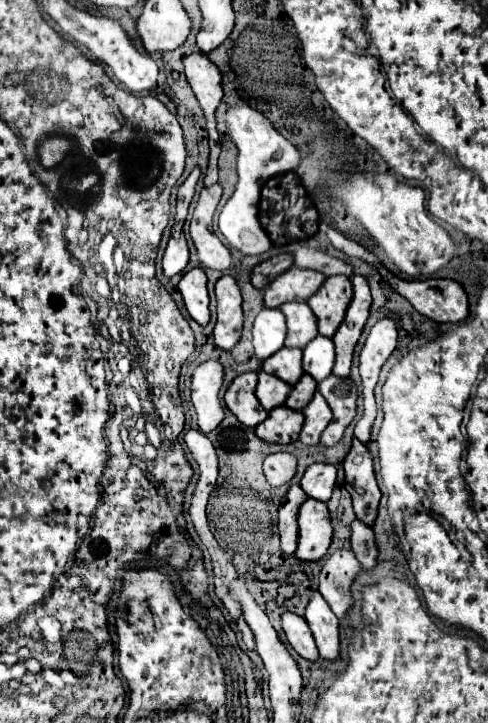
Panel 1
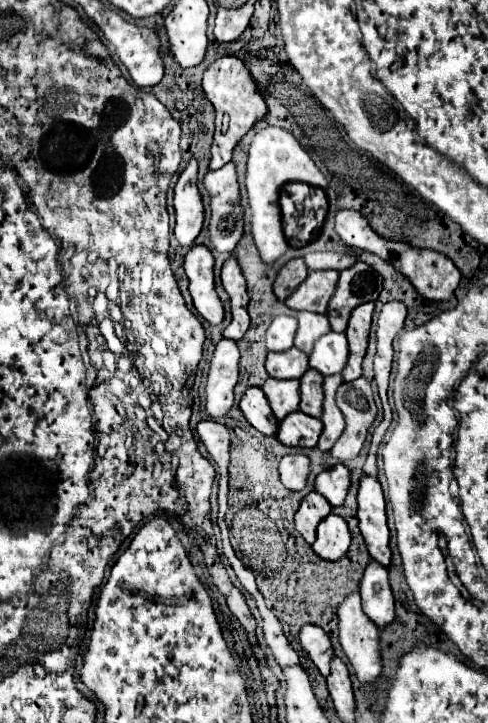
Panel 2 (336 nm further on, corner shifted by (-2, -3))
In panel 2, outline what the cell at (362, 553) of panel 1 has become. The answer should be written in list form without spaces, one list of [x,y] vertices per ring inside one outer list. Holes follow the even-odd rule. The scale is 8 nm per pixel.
[[[371,559],[361,577],[359,591],[361,591],[363,609],[369,615],[369,619],[373,619],[375,625],[385,627],[385,623],[389,623],[395,617],[393,593],[387,579],[387,567]]]

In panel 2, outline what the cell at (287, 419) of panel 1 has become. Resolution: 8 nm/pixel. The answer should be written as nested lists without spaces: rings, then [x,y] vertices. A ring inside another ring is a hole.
[[[295,411],[295,413],[289,413],[279,423],[275,437],[283,445],[289,445],[289,447],[315,447],[319,435],[321,435],[321,429],[323,429],[323,425],[319,419],[309,417],[301,411]]]

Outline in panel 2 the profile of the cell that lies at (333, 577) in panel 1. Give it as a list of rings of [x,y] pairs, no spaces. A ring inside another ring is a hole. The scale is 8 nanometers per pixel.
[[[353,591],[337,609],[339,617],[339,643],[349,657],[361,683],[371,683],[381,673],[379,629],[363,613],[359,591]]]

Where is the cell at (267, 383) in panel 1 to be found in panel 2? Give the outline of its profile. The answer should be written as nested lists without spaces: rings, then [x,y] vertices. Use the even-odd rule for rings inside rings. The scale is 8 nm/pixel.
[[[267,379],[261,389],[279,421],[299,409],[299,379]]]

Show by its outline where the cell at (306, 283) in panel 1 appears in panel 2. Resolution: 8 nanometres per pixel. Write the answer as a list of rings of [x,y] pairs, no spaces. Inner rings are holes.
[[[311,271],[307,279],[285,299],[285,305],[295,311],[325,313],[327,303],[335,291],[339,273],[333,271]]]

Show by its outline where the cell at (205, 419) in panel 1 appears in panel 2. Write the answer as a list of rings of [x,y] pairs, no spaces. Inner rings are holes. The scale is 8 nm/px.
[[[221,339],[217,343],[215,355],[211,359],[211,369],[207,375],[207,403],[205,411],[211,419],[225,417],[233,407],[233,387],[239,377],[239,349],[231,339]]]

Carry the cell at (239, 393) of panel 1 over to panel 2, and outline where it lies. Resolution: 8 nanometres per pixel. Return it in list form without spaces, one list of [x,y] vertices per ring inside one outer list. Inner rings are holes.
[[[249,387],[239,403],[245,419],[249,425],[253,425],[263,435],[275,435],[279,421],[273,417],[273,411],[269,409],[267,397],[259,387]]]

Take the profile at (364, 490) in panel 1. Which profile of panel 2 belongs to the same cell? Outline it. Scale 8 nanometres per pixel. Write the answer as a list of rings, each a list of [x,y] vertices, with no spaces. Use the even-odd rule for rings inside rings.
[[[361,475],[359,493],[357,493],[357,519],[361,535],[367,543],[369,555],[381,563],[389,565],[391,551],[389,551],[389,527],[385,515],[385,499],[381,491],[381,483],[375,477]]]

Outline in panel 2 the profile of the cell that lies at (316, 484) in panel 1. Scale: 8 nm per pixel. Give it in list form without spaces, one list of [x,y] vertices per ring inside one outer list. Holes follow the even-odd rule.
[[[337,463],[327,471],[321,471],[315,479],[315,491],[321,493],[331,503],[331,507],[339,507],[345,501],[347,489],[349,489],[349,471],[341,463]]]

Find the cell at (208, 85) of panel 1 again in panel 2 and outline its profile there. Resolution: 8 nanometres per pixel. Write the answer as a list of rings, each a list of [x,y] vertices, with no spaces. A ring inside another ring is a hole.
[[[233,55],[219,57],[205,69],[205,73],[203,73],[203,91],[215,107],[215,125],[217,125],[217,129],[215,129],[215,139],[213,139],[213,145],[211,145],[211,163],[209,163],[209,169],[215,171],[215,169],[221,169],[225,163],[231,161],[233,147],[253,127],[253,123],[257,123],[267,113],[267,105],[261,97],[261,93],[257,91],[257,85],[253,83],[253,79],[249,75],[249,69],[243,65],[241,59],[237,59]],[[223,115],[229,115],[227,131],[221,131]]]

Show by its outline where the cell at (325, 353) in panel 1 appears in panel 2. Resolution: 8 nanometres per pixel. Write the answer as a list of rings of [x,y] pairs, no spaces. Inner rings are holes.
[[[329,331],[317,339],[309,355],[309,367],[319,371],[325,377],[335,375],[335,373],[341,373],[341,369],[345,367],[347,355],[349,355],[349,349],[347,349],[345,333]]]

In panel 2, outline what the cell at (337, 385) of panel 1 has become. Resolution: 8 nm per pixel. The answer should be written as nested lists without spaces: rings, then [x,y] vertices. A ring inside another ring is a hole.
[[[363,377],[341,383],[337,389],[337,407],[345,417],[345,429],[329,453],[339,461],[349,461],[359,455],[377,413],[371,385]]]

